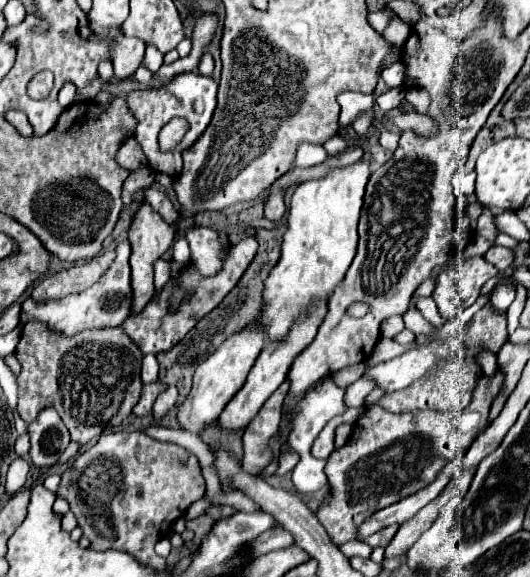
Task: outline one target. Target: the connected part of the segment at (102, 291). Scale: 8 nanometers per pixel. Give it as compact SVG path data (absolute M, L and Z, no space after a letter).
M119 242L117 246L117 256L113 260L113 266L103 274L99 282L95 282L91 288L79 294L69 294L61 300L43 300L37 302L33 298L27 298L21 304L21 322L37 320L45 324L51 332L63 334L63 336L75 336L83 330L93 330L93 328L107 328L107 326L121 326L131 312L133 304L133 288L131 288L131 268L129 268L129 256L131 256L131 246L129 242Z

